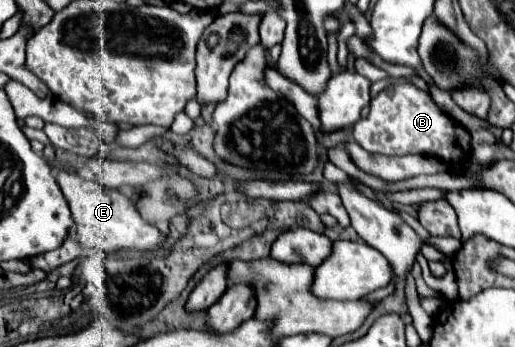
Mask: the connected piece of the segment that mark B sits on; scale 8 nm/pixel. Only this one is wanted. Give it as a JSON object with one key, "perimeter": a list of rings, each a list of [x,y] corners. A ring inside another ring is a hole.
{"perimeter":[[[410,83],[394,85],[374,97],[370,101],[370,115],[366,119],[360,119],[352,127],[352,133],[354,139],[370,153],[420,153],[444,159],[446,163],[458,163],[470,151],[470,133],[464,127],[456,127],[426,91],[420,91]]]}

